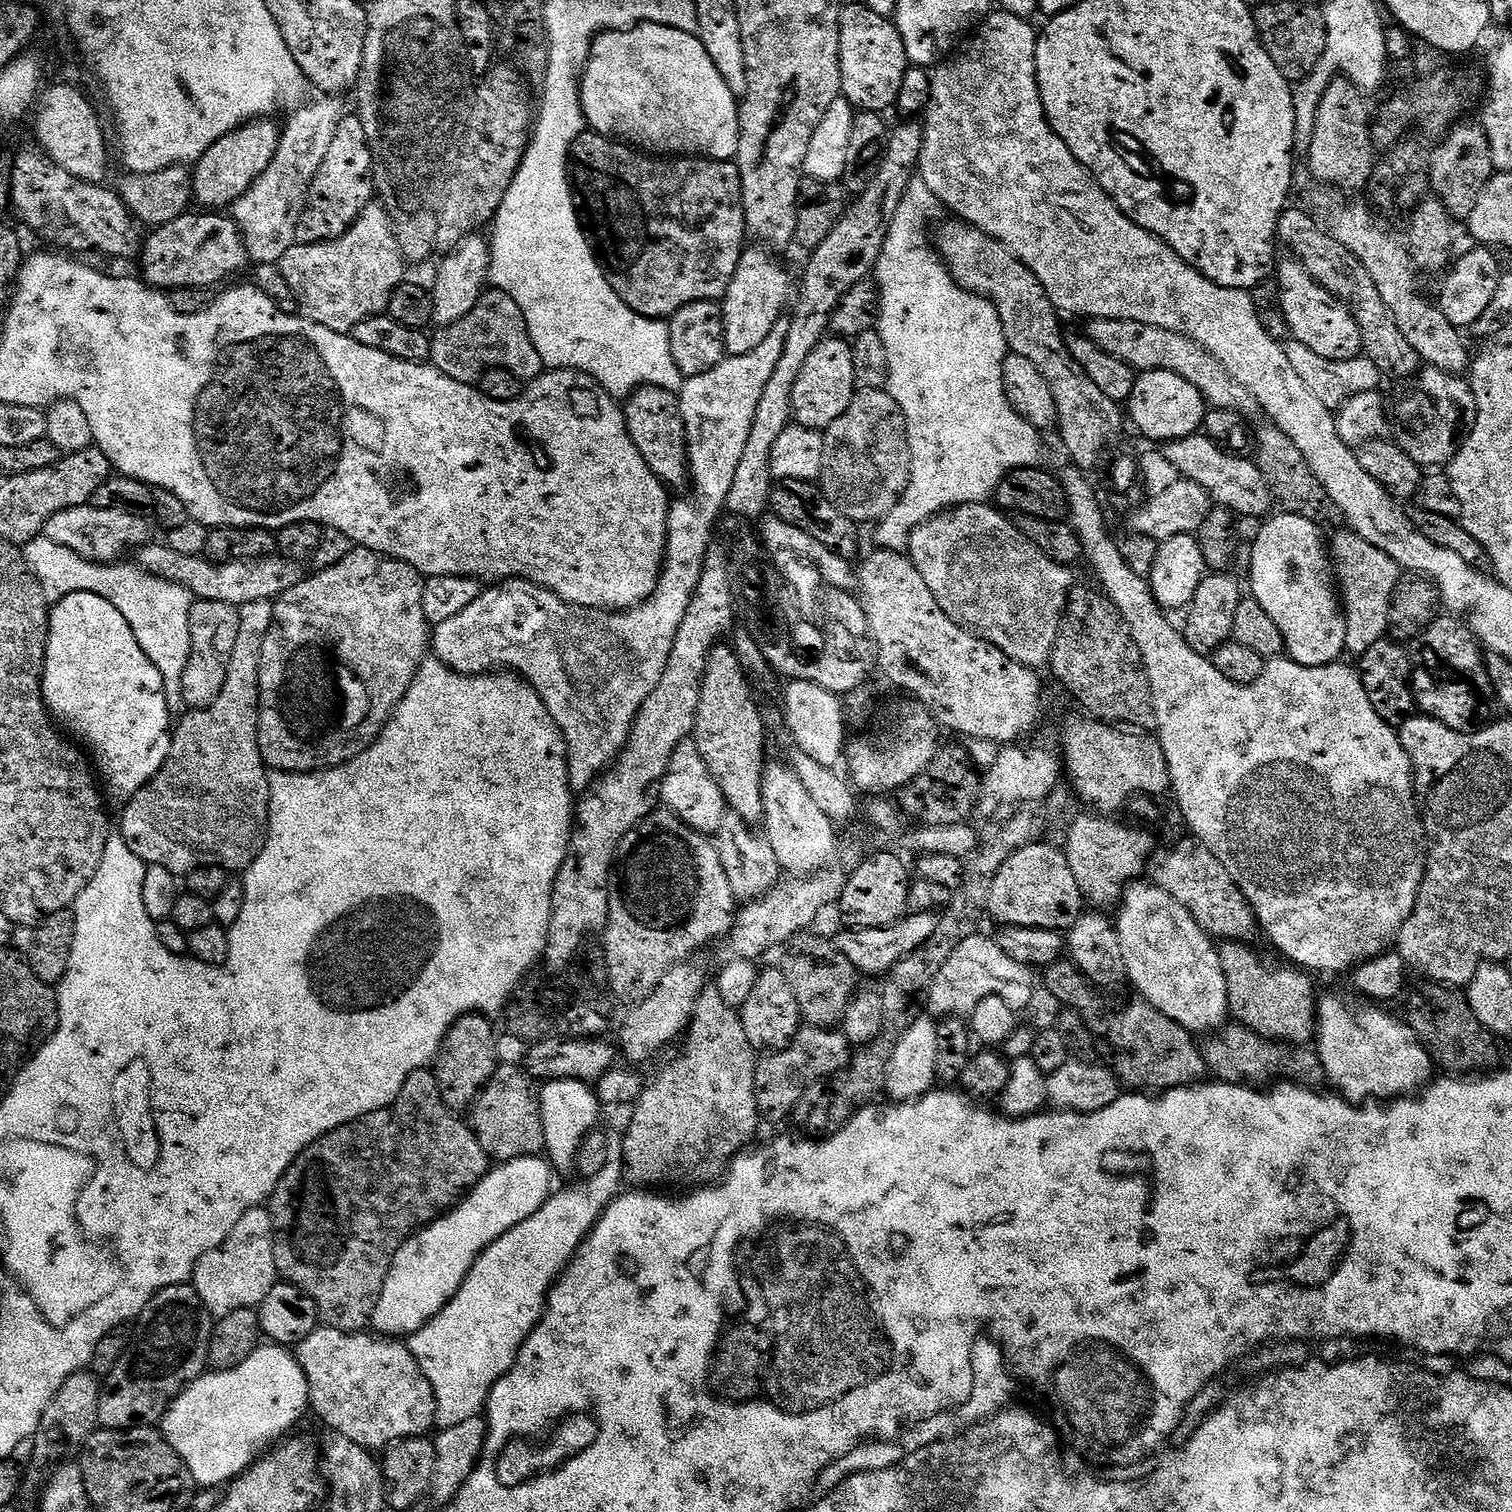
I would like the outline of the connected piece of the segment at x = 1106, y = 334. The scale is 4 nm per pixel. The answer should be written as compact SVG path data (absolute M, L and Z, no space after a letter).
M1092 320L1089 325L1086 332L1093 343L1106 354L1119 360L1121 365L1128 367L1129 364L1140 372L1149 372L1155 368L1173 372L1193 384L1207 403L1209 400L1212 408L1237 412L1242 418L1261 415L1262 409L1248 389L1240 387L1231 374L1196 341L1182 334L1174 334L1165 328L1146 326L1129 320Z

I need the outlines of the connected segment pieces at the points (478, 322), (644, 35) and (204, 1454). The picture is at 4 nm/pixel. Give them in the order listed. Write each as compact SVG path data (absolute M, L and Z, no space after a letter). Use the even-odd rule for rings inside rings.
M480 300L462 318L442 329L431 340L428 354L431 363L448 375L455 373L456 361L488 364L504 370L516 370L524 362L526 340L517 323L506 316L496 316L496 300Z
M640 22L636 25L638 25L637 28L628 28L625 32L604 32L593 42L592 53L587 53L582 71L579 73L579 108L583 123L588 123L585 125L591 131L599 132L601 136L607 136L621 144L628 145L632 140L635 140L639 145L646 143L664 153L664 142L670 142L668 136L672 136L672 132L678 132L678 126L686 126L686 122L690 122L690 120L686 120L686 116L696 114L696 112L700 114L700 108L704 106L704 102L708 102L704 98L710 98L710 94L726 94L726 85L721 75L721 69L710 59L703 44L691 31L647 22Z
M272 1342L265 1345L265 1348L254 1349L233 1368L208 1372L198 1377L168 1408L168 1424L173 1432L173 1436L170 1436L171 1446L186 1461L187 1475L191 1479L193 1476L200 1484L216 1484L224 1479L227 1481L233 1474L239 1473L253 1459L252 1452L259 1453L265 1446L279 1441L283 1437L280 1435L303 1414L304 1407L309 1407L307 1381L297 1359L288 1354L284 1349L287 1347ZM188 1428L192 1428L192 1437L184 1436Z

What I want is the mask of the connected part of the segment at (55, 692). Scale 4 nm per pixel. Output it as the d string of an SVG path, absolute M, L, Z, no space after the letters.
M65 592L57 600L60 601L48 616L44 669L38 672L39 695L51 719L65 733L68 731L69 737L77 736L92 751L92 758L105 780L122 788L135 778L136 771L151 758L156 743L165 739L169 727L169 709L162 695L161 669L153 664L142 646L138 646L126 618L122 618L122 614L118 614L118 610L114 610L106 598L89 592Z

